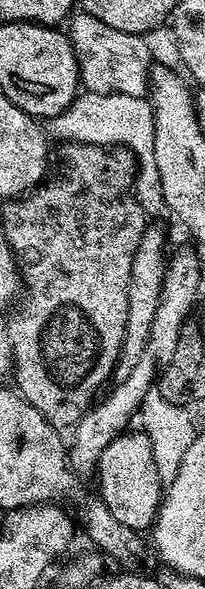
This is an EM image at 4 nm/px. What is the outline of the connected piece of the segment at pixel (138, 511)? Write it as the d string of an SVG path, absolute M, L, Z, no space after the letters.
M130 429L116 436L98 459L97 475L97 494L120 525L128 525L128 529L139 533L145 532L145 527L146 530L153 528L164 494L164 476L158 471L152 441L145 431Z

